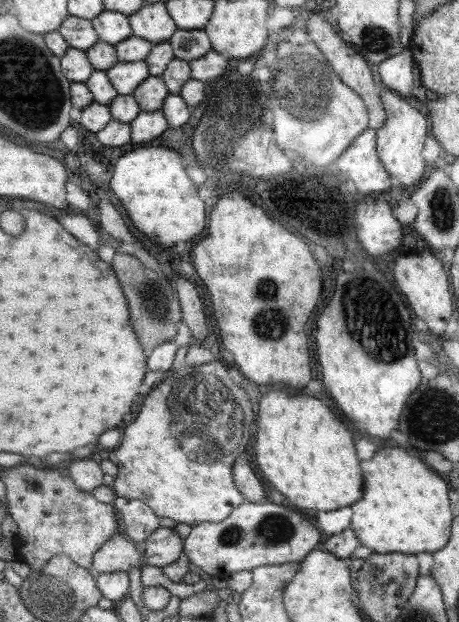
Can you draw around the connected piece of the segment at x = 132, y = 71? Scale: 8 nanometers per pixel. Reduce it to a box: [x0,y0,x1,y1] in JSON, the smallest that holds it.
[106,61,151,95]

